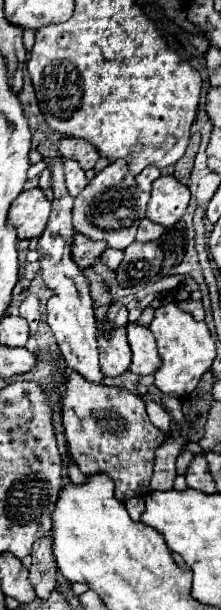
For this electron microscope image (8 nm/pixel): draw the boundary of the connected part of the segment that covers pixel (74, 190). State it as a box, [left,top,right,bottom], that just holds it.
[64,159,86,197]

